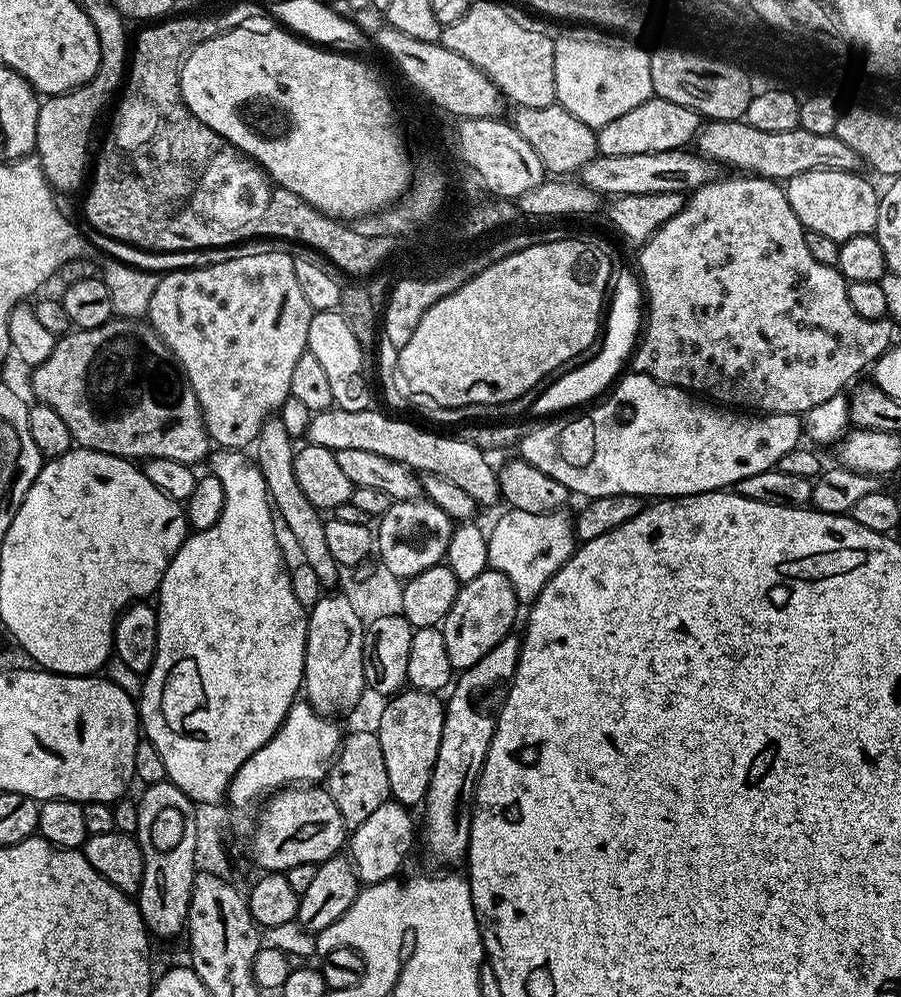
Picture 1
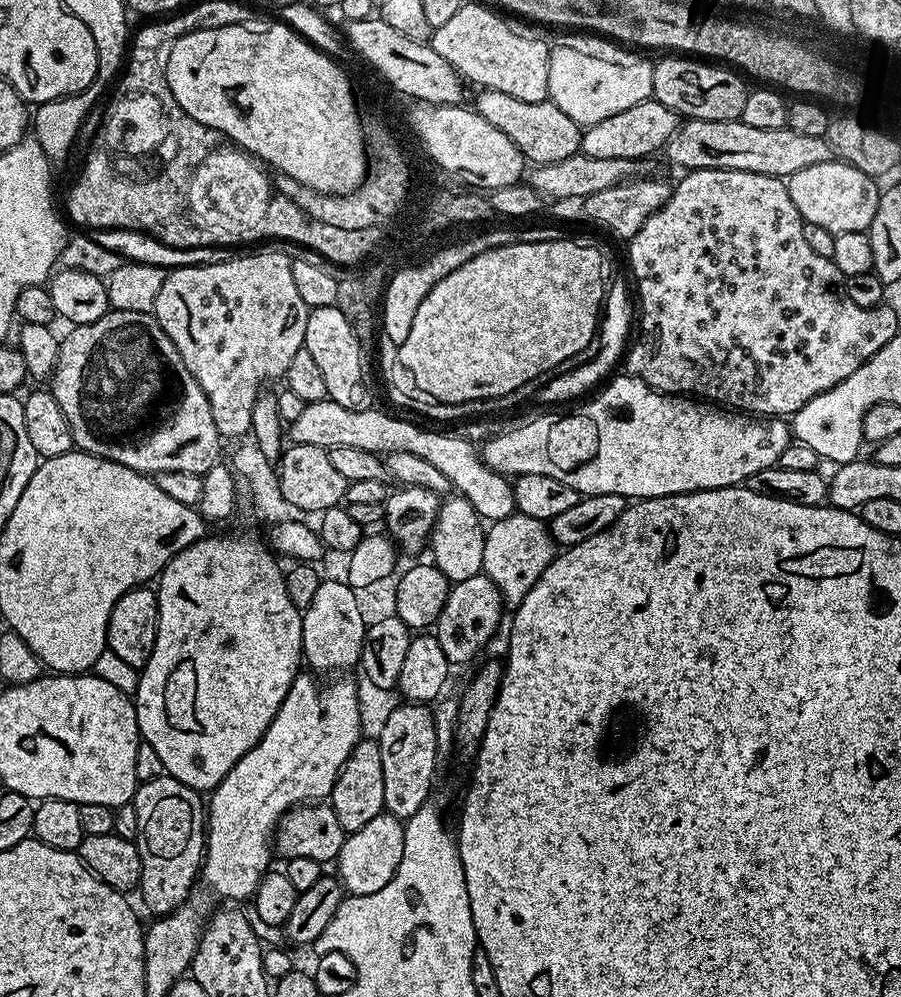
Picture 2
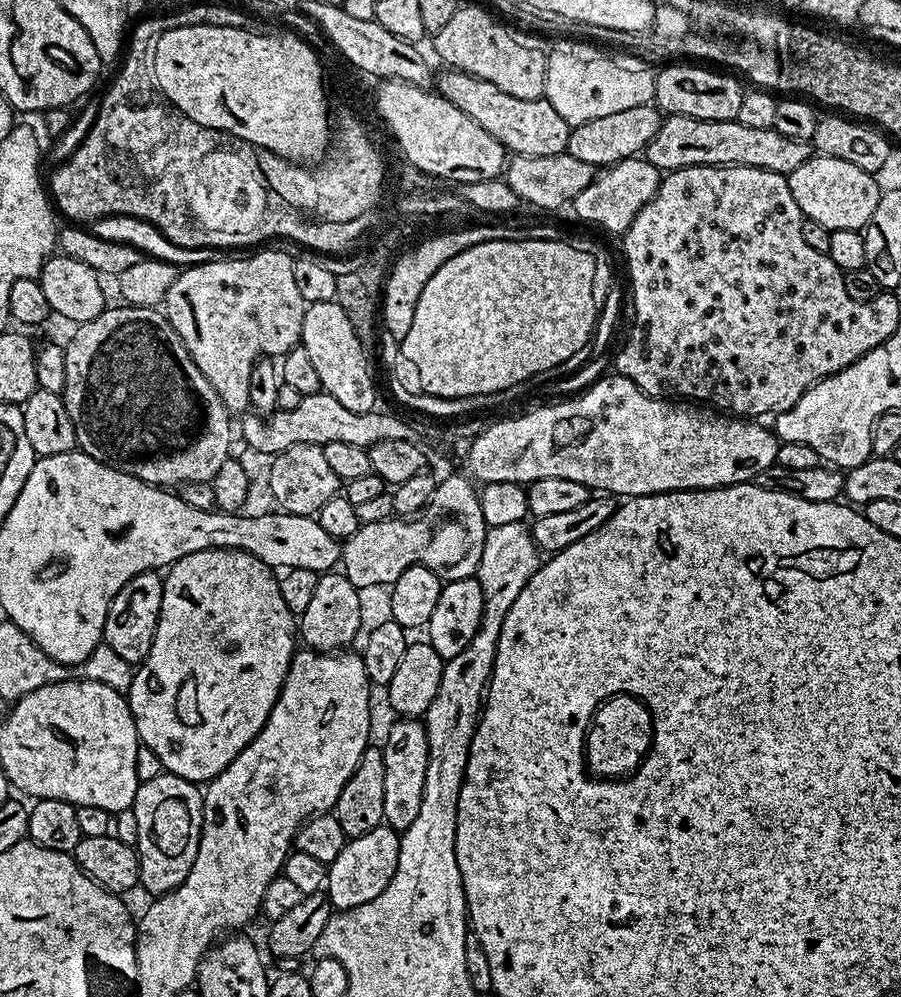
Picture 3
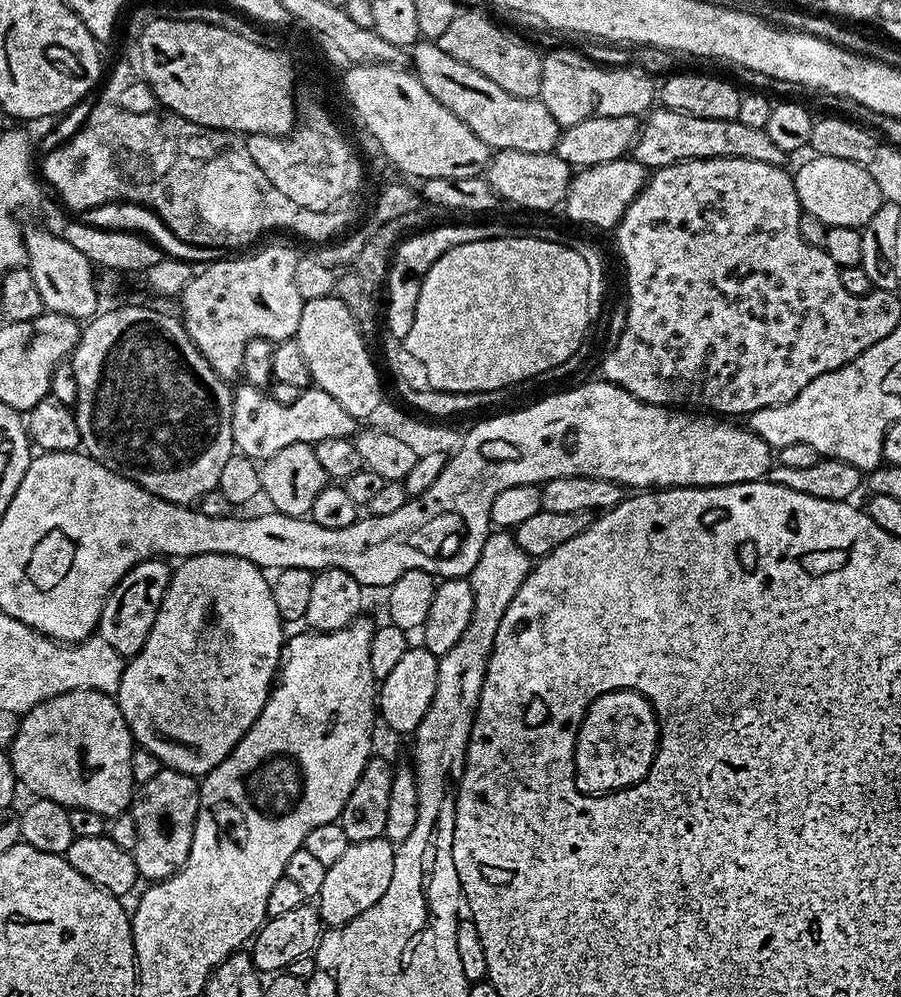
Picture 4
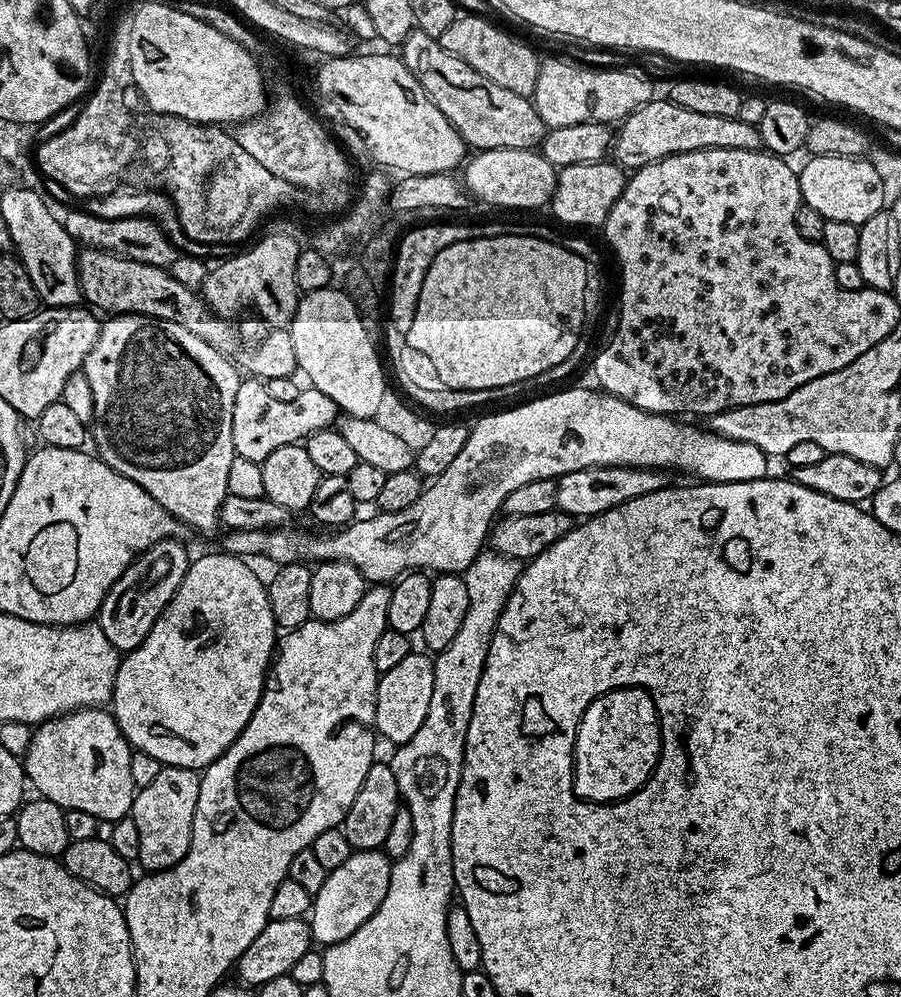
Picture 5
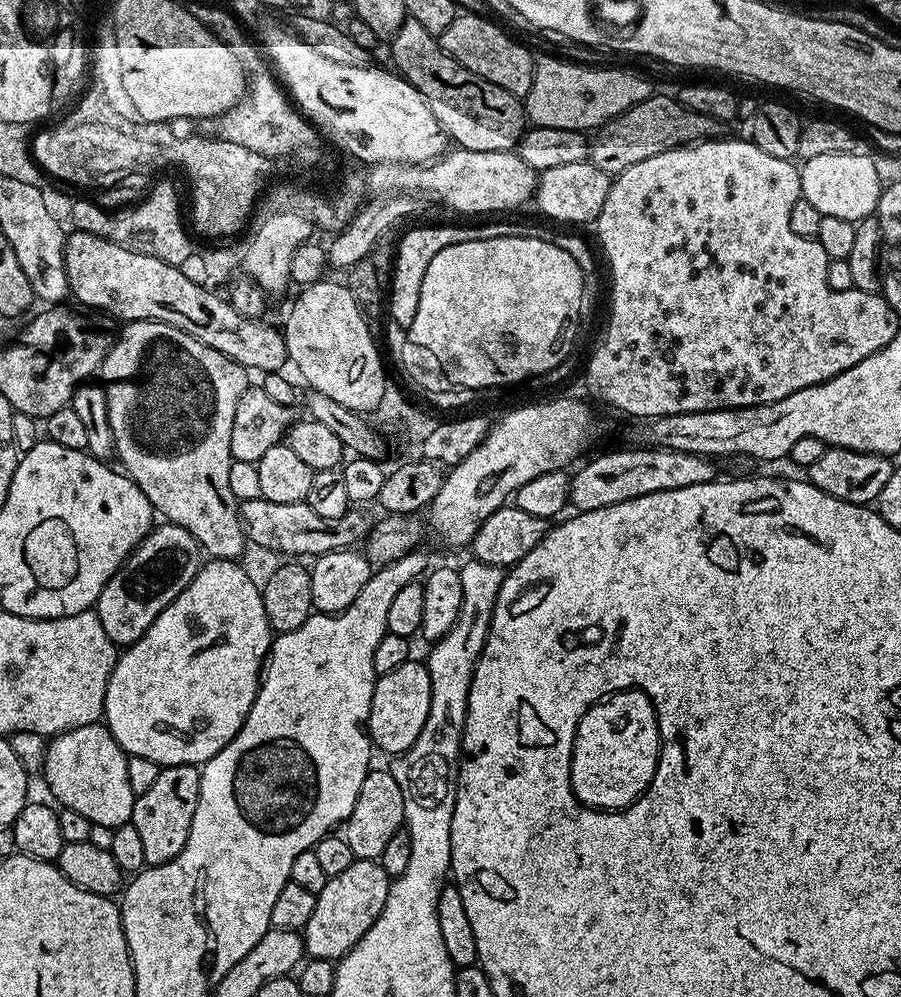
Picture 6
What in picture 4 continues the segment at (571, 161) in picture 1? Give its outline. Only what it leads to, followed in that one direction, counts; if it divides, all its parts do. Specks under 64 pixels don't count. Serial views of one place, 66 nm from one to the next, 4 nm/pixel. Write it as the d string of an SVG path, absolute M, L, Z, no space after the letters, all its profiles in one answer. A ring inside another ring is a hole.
M421 39L413 44L410 55L413 64L411 67L422 86L426 86L429 94L438 98L446 110L466 122L466 126L470 126L470 130L474 130L474 134L478 134L478 138L482 138L482 142L486 142L489 148L509 148L530 154L555 153L562 126L539 98L527 100L506 94L506 90L502 90L502 86L497 86L495 82L490 82L486 74L478 74L478 70L466 66L466 62L450 58L450 54L446 54L439 43L431 40Z

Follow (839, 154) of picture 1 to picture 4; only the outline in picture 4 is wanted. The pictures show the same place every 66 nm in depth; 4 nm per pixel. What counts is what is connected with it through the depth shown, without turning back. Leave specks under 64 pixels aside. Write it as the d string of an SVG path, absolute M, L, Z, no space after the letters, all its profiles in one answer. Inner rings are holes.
M663 106L649 111L646 119L636 140L634 159L649 170L674 166L680 160L710 158L750 158L754 162L767 164L785 163L786 153L770 138L770 134L766 134L763 128L746 126L737 119L698 118L694 114L670 110Z

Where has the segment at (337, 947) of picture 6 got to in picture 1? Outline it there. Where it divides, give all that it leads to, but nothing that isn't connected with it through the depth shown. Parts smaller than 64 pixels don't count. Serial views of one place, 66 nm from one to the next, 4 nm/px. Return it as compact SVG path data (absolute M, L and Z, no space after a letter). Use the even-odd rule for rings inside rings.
M387 799L362 822L362 826L351 829L346 848L350 853L352 867L356 869L356 879L361 885L380 884L391 880L404 864L404 859L412 852L412 843L418 840L418 824L412 821L413 813L397 800Z

